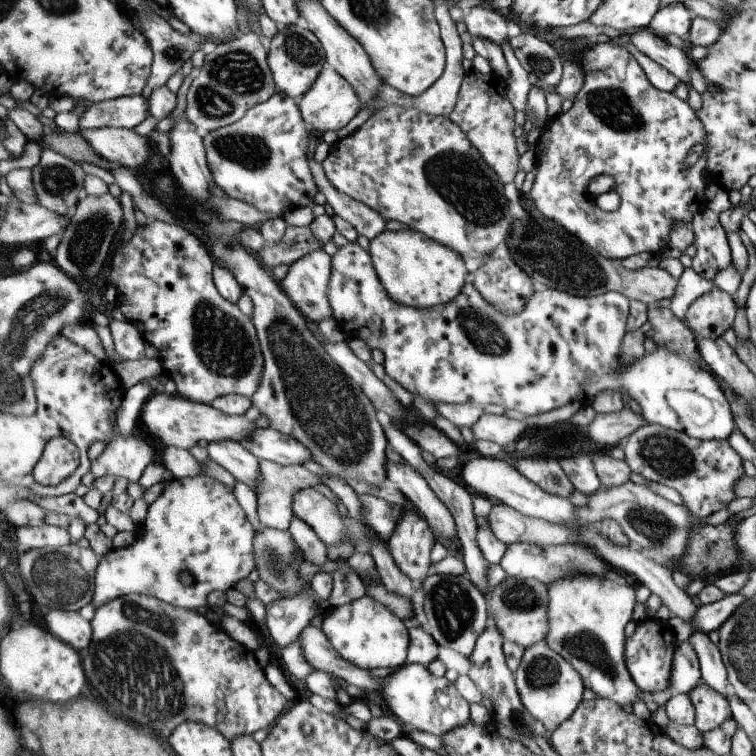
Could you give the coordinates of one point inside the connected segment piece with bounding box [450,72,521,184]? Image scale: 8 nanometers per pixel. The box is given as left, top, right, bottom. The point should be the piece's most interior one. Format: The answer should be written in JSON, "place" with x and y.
{"place":[483,111]}

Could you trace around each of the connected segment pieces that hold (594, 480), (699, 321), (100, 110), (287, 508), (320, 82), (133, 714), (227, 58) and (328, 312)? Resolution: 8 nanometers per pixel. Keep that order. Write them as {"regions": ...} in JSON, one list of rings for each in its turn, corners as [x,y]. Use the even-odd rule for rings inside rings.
{"regions":[[[[590,454],[557,457],[559,464],[564,468],[567,476],[573,481],[576,490],[585,494],[587,497],[596,494],[601,486],[601,480]]],[[[721,289],[711,290],[703,292],[689,304],[683,322],[693,334],[694,340],[722,338],[732,328],[735,310],[730,294]]],[[[142,94],[92,103],[81,116],[81,130],[109,127],[134,129],[151,114],[150,100]]],[[[260,459],[259,468],[261,468],[261,476],[257,480],[257,486],[252,489],[257,497],[259,520],[262,525],[269,528],[288,530],[293,522],[292,500],[295,494],[305,488],[319,486],[323,480],[309,468],[301,465],[285,466],[267,459]]],[[[330,66],[324,68],[316,83],[313,84],[311,91],[298,100],[298,104],[300,105],[303,120],[305,120],[313,134],[318,136],[328,130],[337,132],[337,130],[345,128],[363,108],[361,98],[357,96],[353,85],[349,84],[349,81],[345,80],[345,77],[341,76],[337,69]]],[[[132,594],[111,600],[109,604],[96,609],[91,621],[93,642],[85,658],[89,682],[103,696],[123,698],[105,700],[113,714],[127,716],[133,722],[149,726],[161,732],[165,738],[185,722],[201,722],[217,728],[230,741],[234,741],[239,736],[251,736],[259,730],[275,726],[287,708],[289,700],[267,680],[255,652],[229,636],[221,624],[208,620],[195,610],[177,607],[154,596]],[[127,666],[131,666],[131,678],[121,678],[127,672]]],[[[249,30],[243,38],[219,44],[206,56],[205,66],[198,70],[189,87],[185,112],[185,118],[197,126],[197,133],[203,138],[214,130],[239,122],[250,108],[267,102],[279,91],[267,47],[261,34]]],[[[323,248],[305,254],[289,266],[286,276],[280,281],[287,296],[296,304],[304,316],[317,323],[333,317],[333,308],[329,304],[329,284],[332,280],[333,257]]]]}

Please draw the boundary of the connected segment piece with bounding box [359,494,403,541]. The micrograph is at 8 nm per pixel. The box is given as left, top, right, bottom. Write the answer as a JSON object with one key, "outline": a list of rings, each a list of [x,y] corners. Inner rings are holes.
{"outline":[[[359,494],[359,500],[363,500],[363,508],[365,508],[365,520],[371,528],[383,538],[388,541],[393,536],[397,522],[403,516],[403,507],[401,505],[387,502],[377,496],[369,494]]]}

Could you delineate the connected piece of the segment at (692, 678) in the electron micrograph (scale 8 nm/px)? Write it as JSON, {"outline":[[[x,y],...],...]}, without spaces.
{"outline":[[[687,641],[677,645],[676,654],[672,659],[672,669],[669,672],[669,686],[661,692],[643,692],[639,690],[639,696],[644,703],[654,702],[657,706],[663,706],[673,695],[685,694],[701,681],[700,666],[695,656],[695,650]]]}

